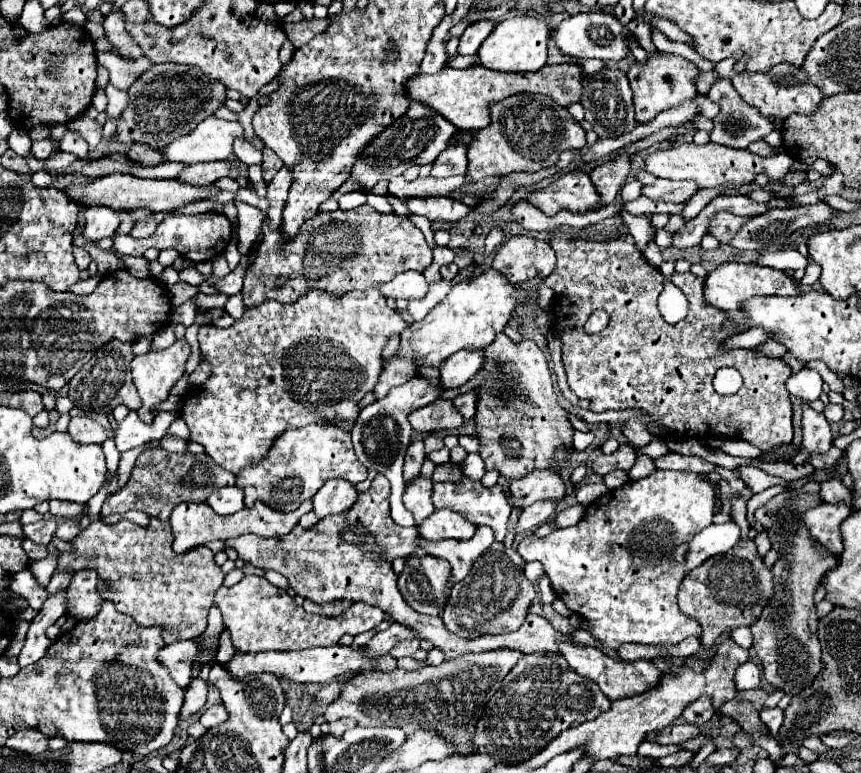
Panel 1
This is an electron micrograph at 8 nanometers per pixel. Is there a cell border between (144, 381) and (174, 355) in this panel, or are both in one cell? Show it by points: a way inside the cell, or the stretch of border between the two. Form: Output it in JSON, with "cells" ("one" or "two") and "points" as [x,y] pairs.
{"cells":"one","points":[[161,371]]}

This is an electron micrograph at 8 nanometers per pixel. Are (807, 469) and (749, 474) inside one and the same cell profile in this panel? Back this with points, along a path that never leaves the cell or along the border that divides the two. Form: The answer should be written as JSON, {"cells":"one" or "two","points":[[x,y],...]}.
{"cells":"two","points":[[755,464],[757,468],[764,470],[765,472],[767,472],[767,474],[783,478],[783,480],[786,480],[790,483]]}

